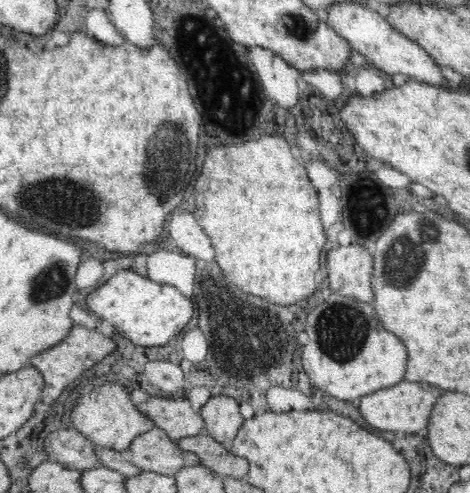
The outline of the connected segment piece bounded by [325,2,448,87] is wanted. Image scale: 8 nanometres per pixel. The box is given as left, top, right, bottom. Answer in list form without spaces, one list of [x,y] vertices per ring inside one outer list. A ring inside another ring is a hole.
[[[340,2],[332,4],[325,14],[327,23],[336,33],[338,32],[338,35],[340,34],[340,37],[348,38],[351,48],[363,54],[373,70],[382,70],[391,76],[406,74],[408,78],[416,81],[448,87],[444,69],[418,43],[396,31],[396,28],[378,12],[357,2]]]

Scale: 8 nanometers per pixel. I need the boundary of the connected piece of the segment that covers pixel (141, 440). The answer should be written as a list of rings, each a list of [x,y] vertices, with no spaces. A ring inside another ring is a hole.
[[[154,427],[132,440],[127,450],[130,462],[141,471],[174,477],[183,468],[199,465],[196,454],[184,450],[164,429]]]

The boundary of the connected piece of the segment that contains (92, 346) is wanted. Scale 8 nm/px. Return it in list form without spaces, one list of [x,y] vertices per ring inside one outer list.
[[[78,324],[72,326],[68,336],[60,344],[32,356],[29,361],[29,365],[36,367],[44,377],[44,388],[42,388],[40,401],[48,405],[55,400],[60,400],[64,393],[77,383],[78,376],[98,364],[100,360],[104,360],[114,350],[116,350],[116,343],[112,341],[107,329],[88,330]]]

